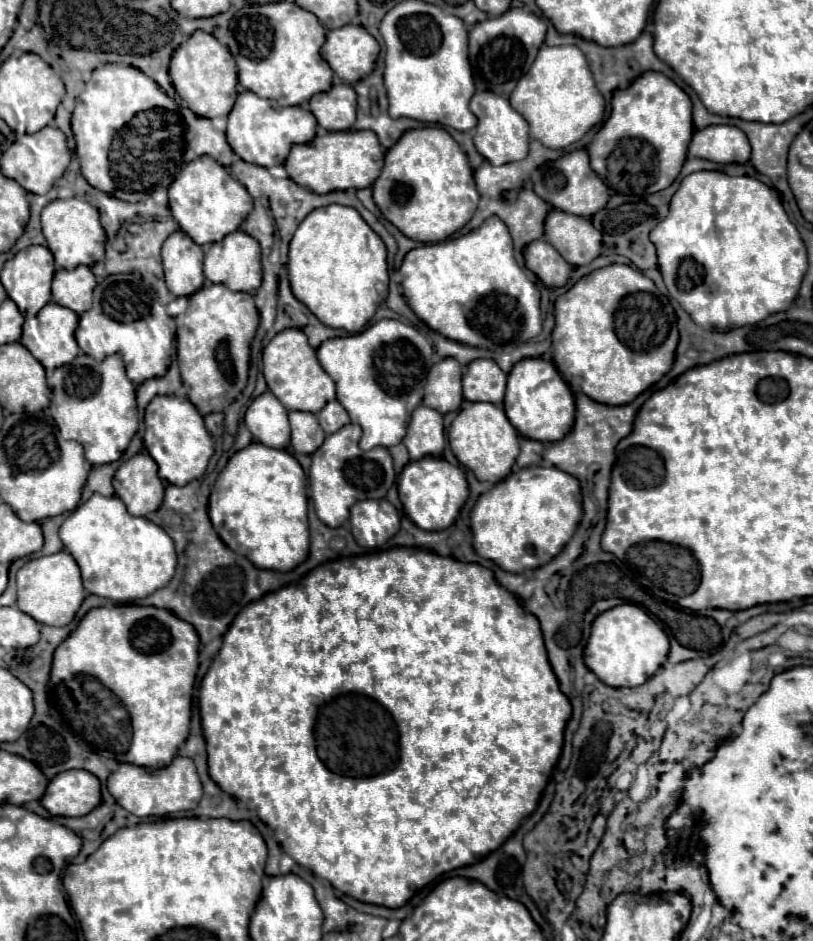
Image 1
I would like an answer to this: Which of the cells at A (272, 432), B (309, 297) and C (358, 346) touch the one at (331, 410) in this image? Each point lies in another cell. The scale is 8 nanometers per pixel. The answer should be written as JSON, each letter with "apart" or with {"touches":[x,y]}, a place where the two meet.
{"A":"apart","B":"apart","C":{"touches":[344,409]}}

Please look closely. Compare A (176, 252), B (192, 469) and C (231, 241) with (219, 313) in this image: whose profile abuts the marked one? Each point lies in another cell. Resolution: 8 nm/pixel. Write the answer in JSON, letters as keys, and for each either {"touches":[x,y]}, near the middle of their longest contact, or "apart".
{"A":{"touches":[195,291]},"B":{"touches":[195,407]},"C":{"touches":[230,288]}}

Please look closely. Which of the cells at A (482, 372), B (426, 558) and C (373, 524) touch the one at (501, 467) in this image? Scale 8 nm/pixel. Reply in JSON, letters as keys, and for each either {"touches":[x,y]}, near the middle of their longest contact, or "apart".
{"A":{"touches":[483,401]},"B":"apart","C":"apart"}

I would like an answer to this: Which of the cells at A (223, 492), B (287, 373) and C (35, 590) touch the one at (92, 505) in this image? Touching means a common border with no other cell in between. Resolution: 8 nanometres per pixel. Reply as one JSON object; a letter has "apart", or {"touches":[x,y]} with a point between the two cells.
{"A":"apart","B":"apart","C":{"touches":[79,568]}}

